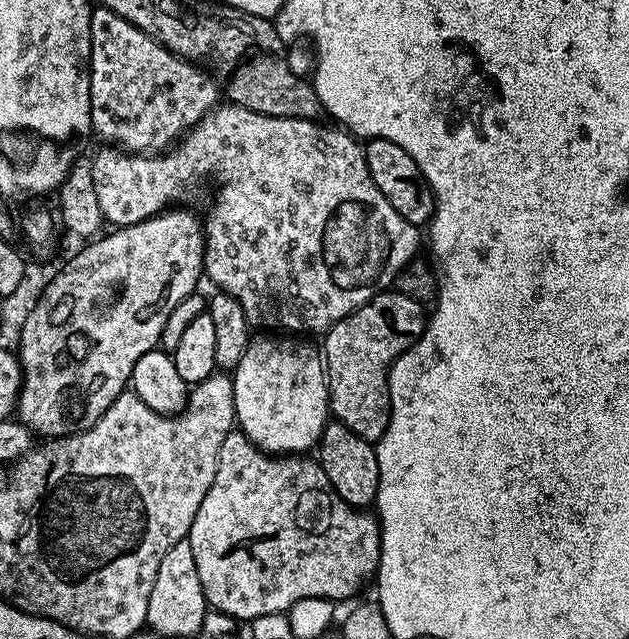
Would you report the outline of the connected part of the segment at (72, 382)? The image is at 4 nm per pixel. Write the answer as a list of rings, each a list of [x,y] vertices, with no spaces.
[[[168,208],[162,214],[154,214],[149,220],[141,220],[132,226],[121,226],[112,229],[112,234],[104,233],[94,240],[88,241],[84,250],[79,250],[55,275],[51,283],[43,290],[43,295],[35,302],[35,307],[27,314],[23,322],[23,331],[19,334],[19,350],[17,357],[19,367],[23,369],[23,387],[19,390],[17,403],[17,418],[24,426],[30,428],[32,435],[47,434],[48,439],[62,438],[69,434],[77,434],[80,430],[87,430],[99,419],[106,410],[111,407],[113,400],[128,389],[133,372],[133,364],[145,356],[145,352],[156,349],[159,346],[159,337],[165,328],[165,320],[169,320],[169,312],[185,300],[185,296],[196,293],[199,277],[204,277],[203,247],[205,245],[205,226],[191,210],[179,210],[183,208]]]

